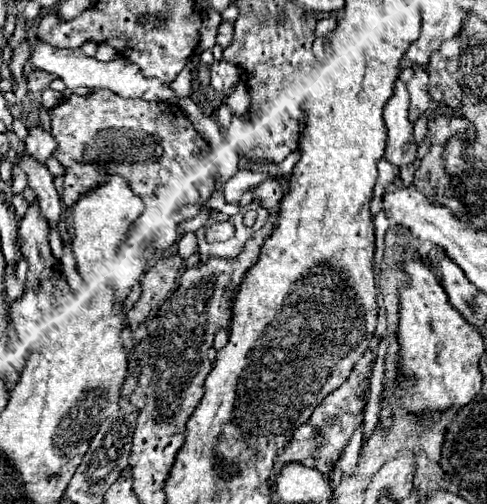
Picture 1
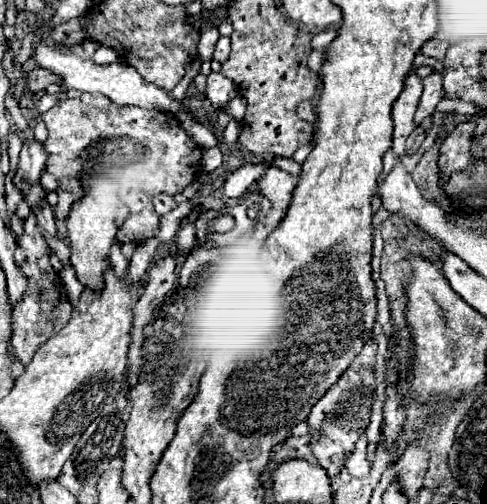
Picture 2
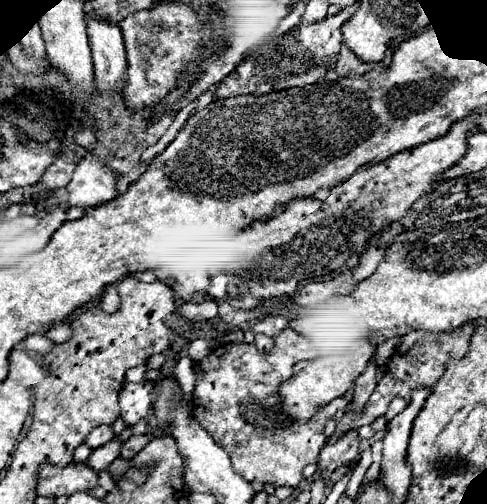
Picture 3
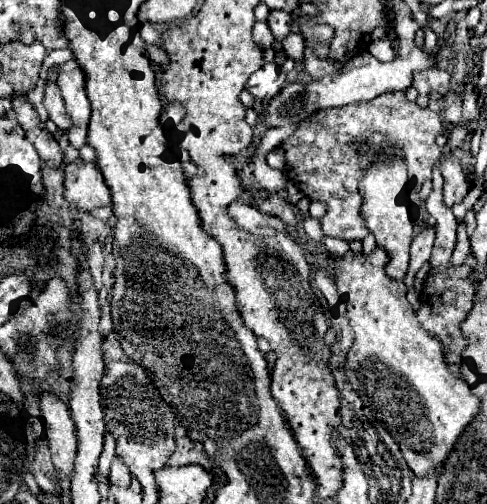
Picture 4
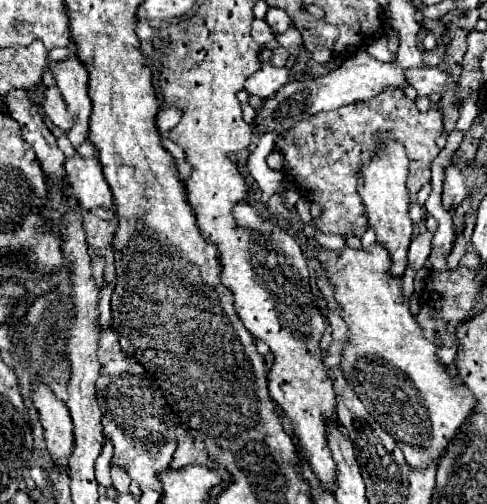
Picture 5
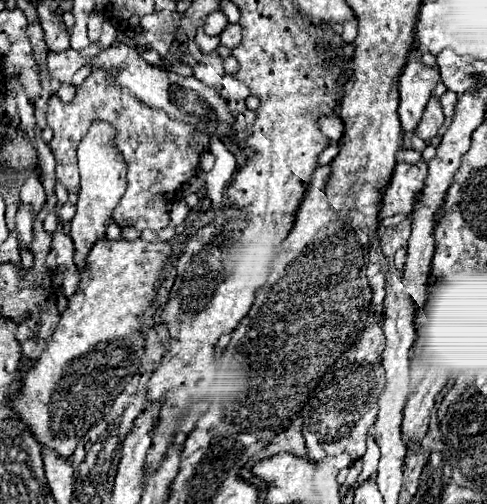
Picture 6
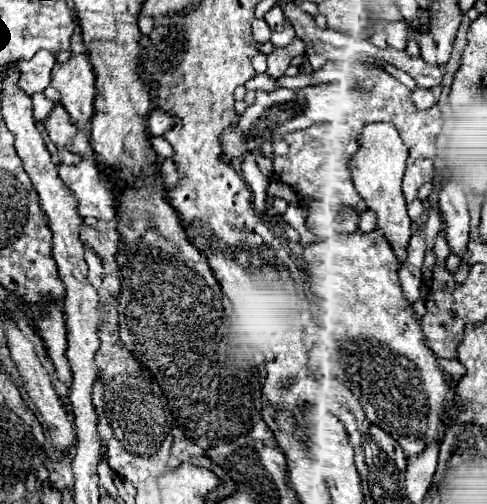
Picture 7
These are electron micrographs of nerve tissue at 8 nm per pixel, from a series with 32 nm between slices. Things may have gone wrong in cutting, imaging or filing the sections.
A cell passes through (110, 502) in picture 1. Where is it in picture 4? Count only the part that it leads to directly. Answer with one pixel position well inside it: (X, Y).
(354, 497)

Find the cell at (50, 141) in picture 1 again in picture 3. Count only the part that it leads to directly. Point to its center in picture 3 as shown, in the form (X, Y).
(330, 458)

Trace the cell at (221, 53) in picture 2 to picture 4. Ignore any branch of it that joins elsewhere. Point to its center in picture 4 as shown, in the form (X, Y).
(262, 31)

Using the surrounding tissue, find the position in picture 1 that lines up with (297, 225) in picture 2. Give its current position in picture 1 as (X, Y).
(292, 233)

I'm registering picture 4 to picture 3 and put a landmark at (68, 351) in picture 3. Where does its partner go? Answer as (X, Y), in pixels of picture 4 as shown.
(180, 51)

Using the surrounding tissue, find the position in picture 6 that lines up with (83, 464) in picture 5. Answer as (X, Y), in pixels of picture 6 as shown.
(389, 452)

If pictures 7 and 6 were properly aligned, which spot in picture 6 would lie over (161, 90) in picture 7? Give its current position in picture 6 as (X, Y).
(335, 96)

